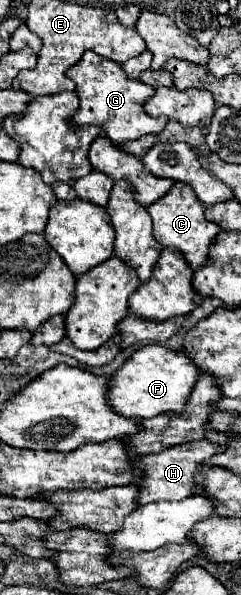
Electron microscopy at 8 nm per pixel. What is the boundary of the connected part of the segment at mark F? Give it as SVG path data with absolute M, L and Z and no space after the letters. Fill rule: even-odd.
M146 344L132 354L132 358L112 374L108 400L114 410L128 418L154 418L164 412L184 412L188 396L202 372L184 350L168 350L160 344Z

